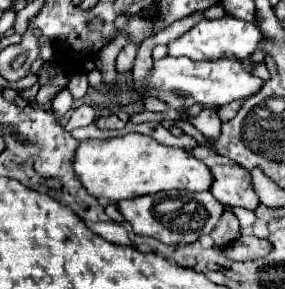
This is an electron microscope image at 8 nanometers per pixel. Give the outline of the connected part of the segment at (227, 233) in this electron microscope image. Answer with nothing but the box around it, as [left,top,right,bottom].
[210,210,240,248]

